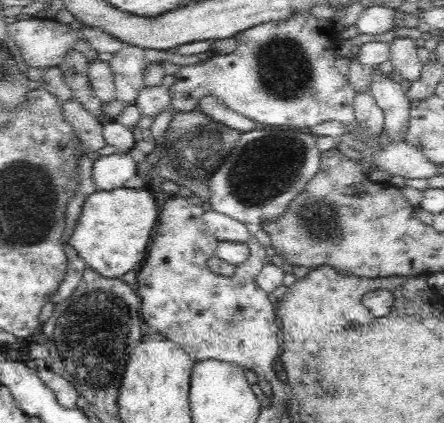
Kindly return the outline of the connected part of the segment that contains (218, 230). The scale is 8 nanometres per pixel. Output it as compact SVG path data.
M214 210L205 211L203 216L206 230L219 241L231 241L234 243L246 243L251 237L253 228L247 227L240 221L236 221Z

